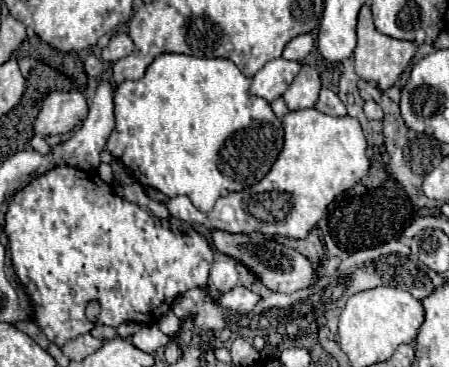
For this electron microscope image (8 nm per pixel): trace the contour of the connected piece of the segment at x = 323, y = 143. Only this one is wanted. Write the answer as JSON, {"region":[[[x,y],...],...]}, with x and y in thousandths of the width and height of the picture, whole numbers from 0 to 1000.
{"region":[[[702,294],[657,300],[630,316],[635,398],[604,469],[568,507],[488,540],[470,578],[439,572],[416,534],[372,550],[381,589],[408,605],[457,610],[501,632],[586,632],[639,649],[684,649],[751,529],[786,512],[822,469],[817,381],[795,322],[733,316]]]}

